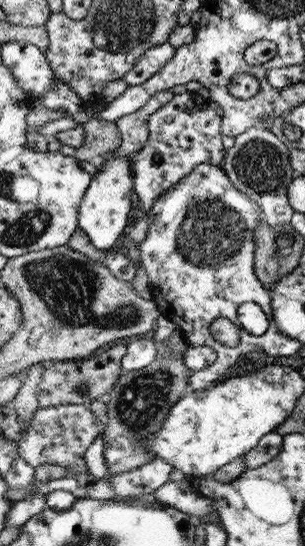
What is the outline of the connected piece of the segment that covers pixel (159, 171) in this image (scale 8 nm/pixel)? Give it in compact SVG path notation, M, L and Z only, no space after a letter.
M197 92L175 95L172 101L158 108L147 119L149 136L136 155L134 155L134 190L138 194L138 206L142 213L148 213L154 200L170 190L184 176L198 166L222 165L225 149L222 145L221 123L223 111L216 102L200 97Z

